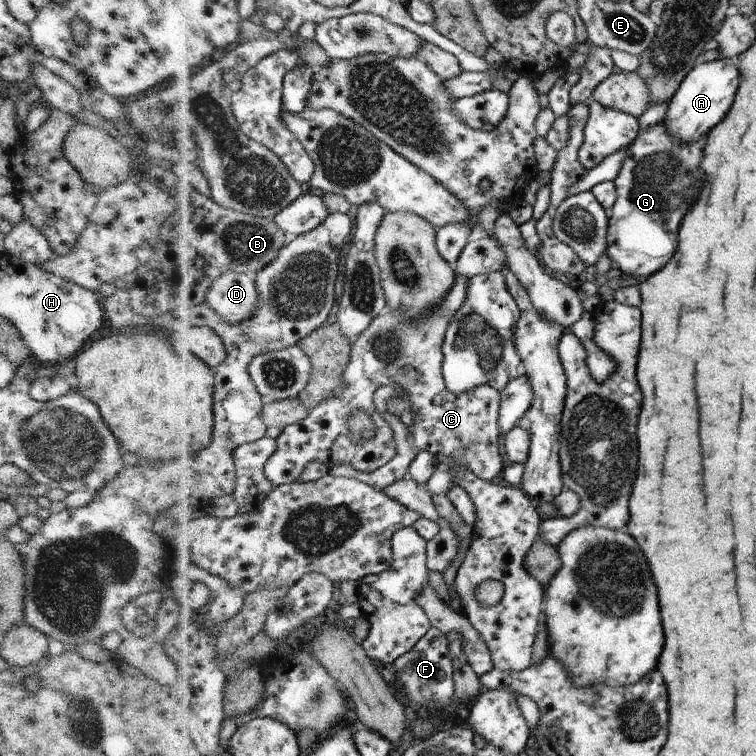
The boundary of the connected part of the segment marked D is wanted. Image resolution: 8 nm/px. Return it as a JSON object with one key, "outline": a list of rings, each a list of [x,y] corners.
{"outline":[[[228,272],[219,278],[207,295],[207,302],[226,323],[242,323],[254,319],[261,306],[256,278],[242,272]]]}

